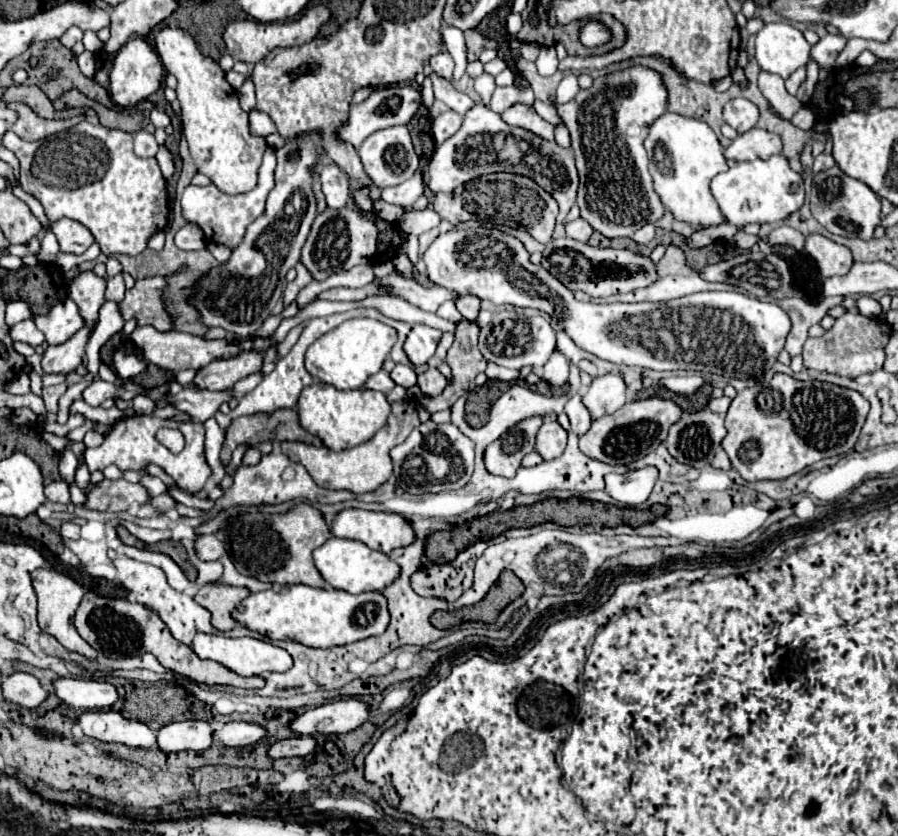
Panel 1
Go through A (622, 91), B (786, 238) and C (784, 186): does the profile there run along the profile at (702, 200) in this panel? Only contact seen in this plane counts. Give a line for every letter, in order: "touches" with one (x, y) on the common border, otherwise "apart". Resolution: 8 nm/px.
A: touches (648, 162)
B: apart
C: touches (714, 197)

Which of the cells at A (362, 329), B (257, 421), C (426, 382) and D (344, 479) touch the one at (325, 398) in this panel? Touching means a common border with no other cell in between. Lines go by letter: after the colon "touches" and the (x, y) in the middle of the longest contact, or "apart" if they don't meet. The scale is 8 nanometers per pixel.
A: touches (336, 387)
B: touches (306, 429)
C: apart
D: touches (363, 442)

